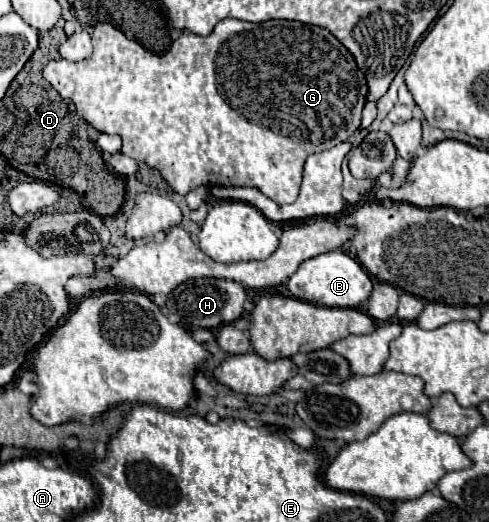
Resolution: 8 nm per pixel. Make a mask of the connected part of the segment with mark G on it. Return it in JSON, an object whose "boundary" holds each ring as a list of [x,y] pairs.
{"boundary":[[[223,19],[223,21],[219,21],[217,25],[215,25],[215,29],[213,29],[213,33],[211,35],[207,35],[207,37],[201,37],[201,35],[195,35],[195,33],[183,33],[177,41],[173,41],[173,45],[171,45],[171,49],[165,53],[165,55],[155,55],[155,53],[151,53],[151,51],[147,51],[143,45],[139,45],[137,41],[133,41],[133,39],[127,39],[119,29],[115,29],[111,23],[99,23],[99,25],[95,25],[93,27],[93,47],[95,47],[95,51],[93,51],[93,55],[89,57],[89,59],[85,59],[85,61],[79,61],[79,63],[71,63],[71,61],[65,61],[65,59],[59,59],[59,61],[49,61],[47,65],[45,65],[45,69],[43,69],[43,77],[53,85],[53,89],[63,97],[63,99],[71,99],[73,103],[75,103],[75,107],[77,107],[77,113],[91,125],[91,127],[95,127],[97,131],[101,131],[101,133],[115,133],[115,135],[119,135],[121,139],[123,139],[123,153],[127,155],[127,157],[131,157],[131,159],[135,159],[135,161],[143,161],[143,163],[147,163],[149,167],[153,167],[153,169],[157,169],[159,173],[161,173],[161,177],[179,193],[179,195],[187,195],[191,189],[195,189],[195,187],[199,187],[199,185],[205,185],[205,187],[257,187],[263,195],[267,195],[269,199],[273,199],[275,203],[279,203],[279,205],[287,205],[287,203],[293,203],[295,199],[297,199],[297,195],[299,195],[299,185],[301,185],[301,177],[303,177],[303,163],[305,163],[305,159],[309,157],[309,155],[313,155],[313,153],[321,153],[321,151],[327,151],[327,149],[331,149],[331,147],[335,147],[335,145],[339,145],[339,143],[343,143],[343,141],[349,141],[357,131],[359,131],[359,125],[361,125],[361,111],[363,111],[363,103],[367,101],[367,81],[365,81],[365,75],[363,75],[363,71],[359,71],[359,67],[357,67],[357,63],[355,63],[355,59],[353,59],[353,55],[339,43],[339,39],[337,37],[333,37],[327,29],[323,29],[323,27],[315,27],[315,25],[305,25],[305,23],[299,23],[299,21],[265,21],[265,23],[245,23],[245,21],[239,21],[239,19]]]}

